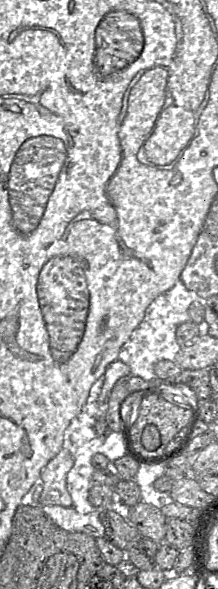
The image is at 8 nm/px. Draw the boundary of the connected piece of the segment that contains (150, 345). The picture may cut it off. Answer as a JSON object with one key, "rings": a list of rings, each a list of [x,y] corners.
{"rings":[[[179,280],[169,291],[159,295],[147,308],[145,316],[130,338],[122,346],[118,360],[129,366],[133,376],[139,376],[146,381],[164,380],[156,377],[155,366],[162,360],[173,360],[181,346],[176,338],[177,328],[191,320],[189,306],[200,297],[186,288]]]}

